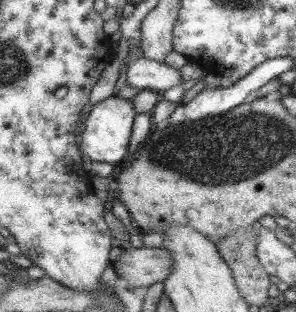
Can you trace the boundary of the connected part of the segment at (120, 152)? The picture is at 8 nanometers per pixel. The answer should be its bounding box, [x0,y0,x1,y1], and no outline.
[80,96,137,164]

